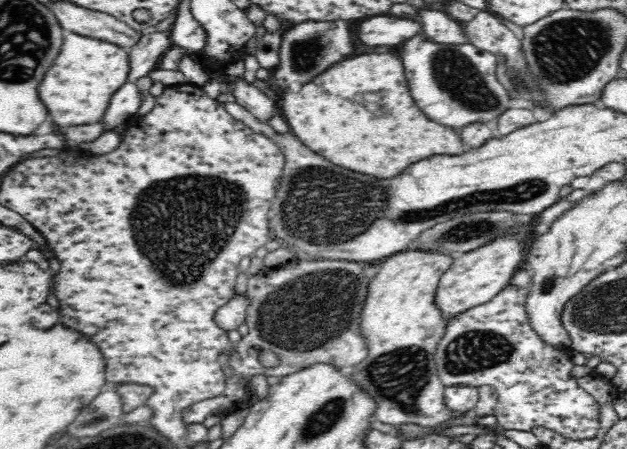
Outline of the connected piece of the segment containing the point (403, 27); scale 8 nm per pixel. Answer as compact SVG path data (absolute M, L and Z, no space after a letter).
M372 17L366 21L360 21L356 27L356 41L366 47L374 45L398 45L406 39L410 39L422 28L422 22L412 23L408 19L396 19L396 17Z

